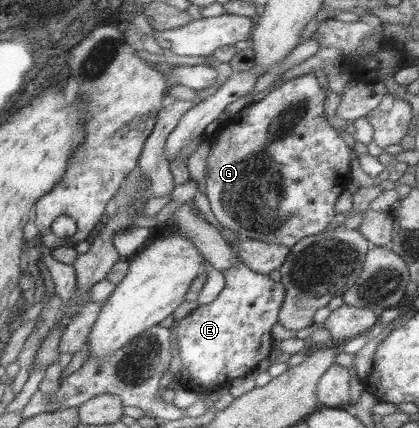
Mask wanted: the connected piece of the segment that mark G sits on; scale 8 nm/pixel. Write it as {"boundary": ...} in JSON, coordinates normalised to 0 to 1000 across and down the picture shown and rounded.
{"boundary":[[[733,171],[695,182],[687,189],[666,196],[661,206],[647,210],[623,234],[587,245],[570,262],[544,273],[532,287],[525,287],[508,315],[494,318],[499,329],[499,357],[489,376],[489,460],[499,472],[504,498],[523,526],[551,535],[568,544],[568,558],[604,558],[652,568],[661,572],[683,572],[692,579],[704,572],[721,554],[745,551],[771,540],[788,516],[800,507],[797,474],[804,460],[823,444],[838,425],[835,414],[835,362],[828,339],[819,332],[819,318],[804,313],[776,278],[771,262],[771,236],[776,236],[776,210],[761,201],[747,171]]]}

